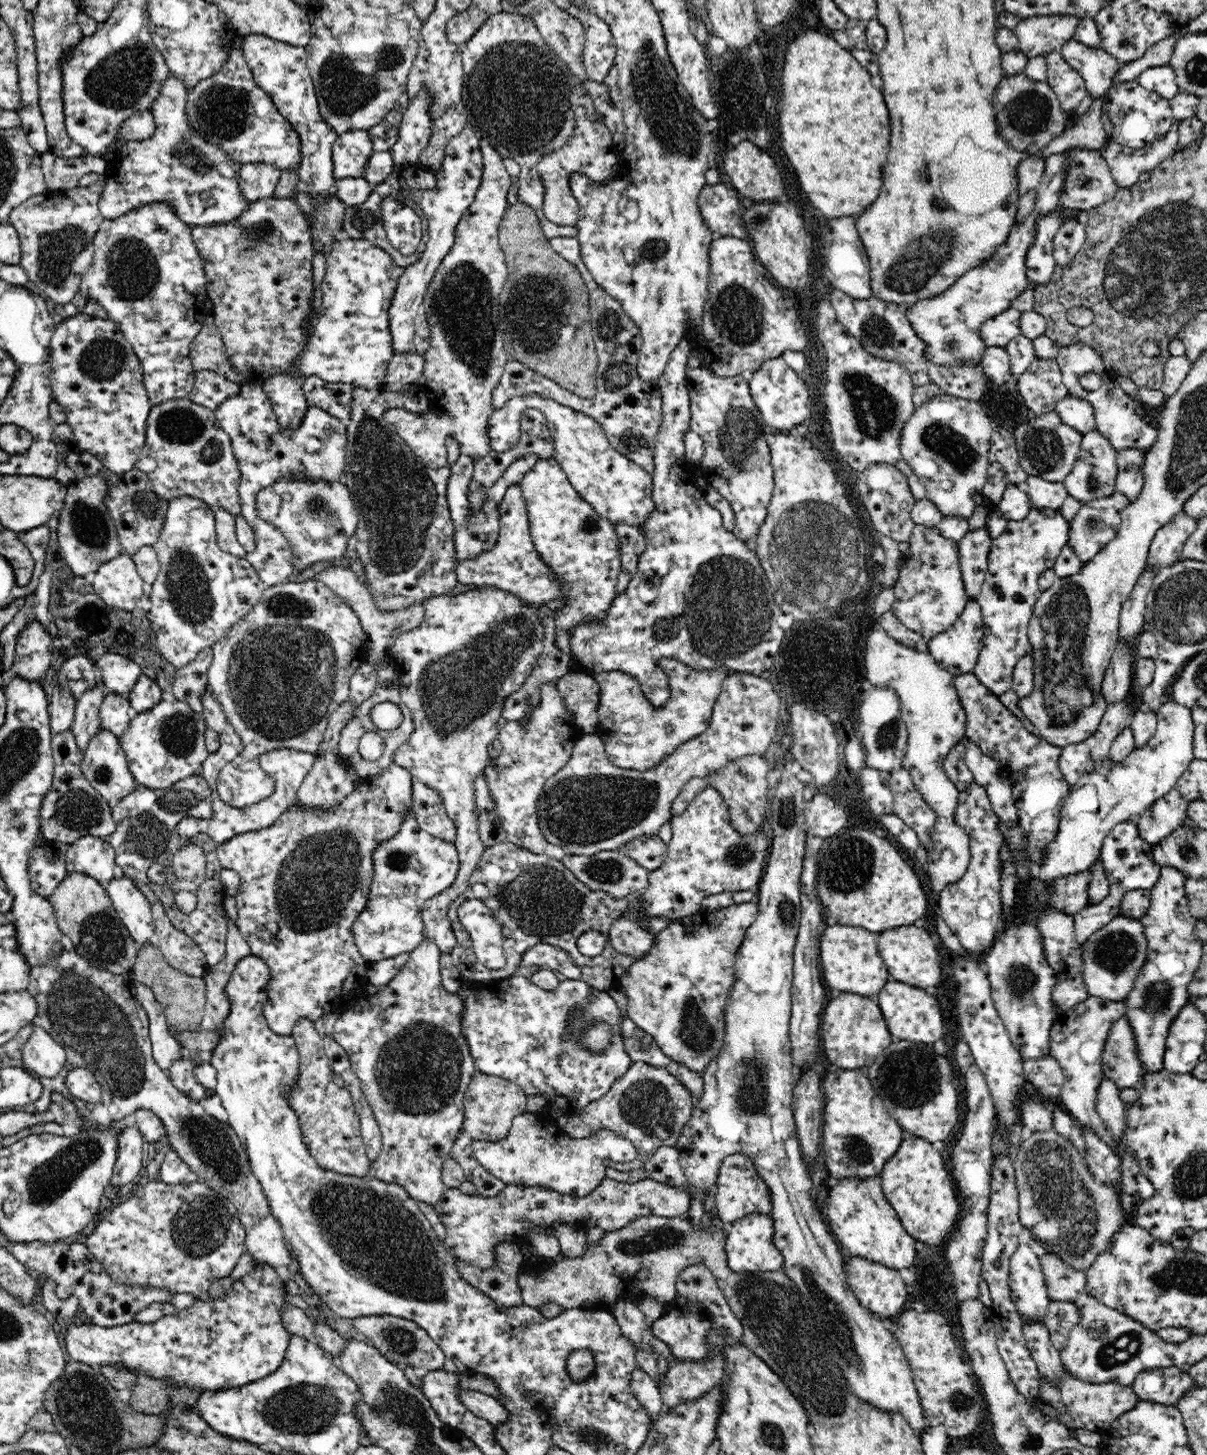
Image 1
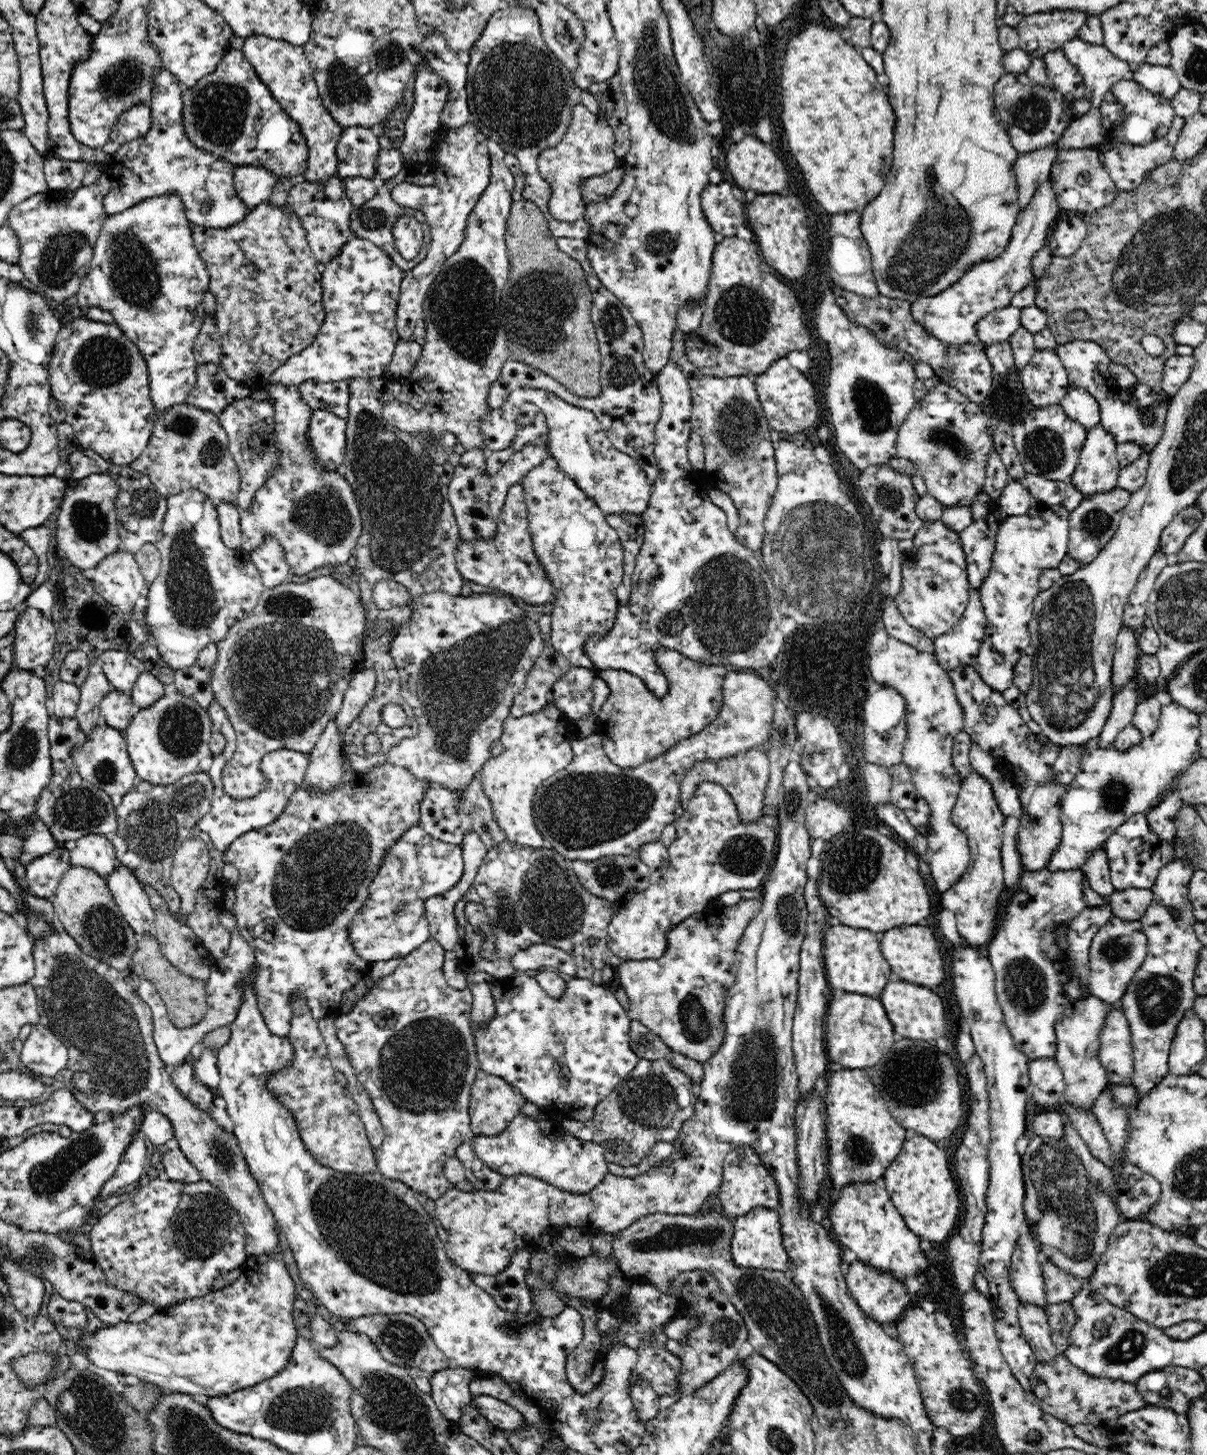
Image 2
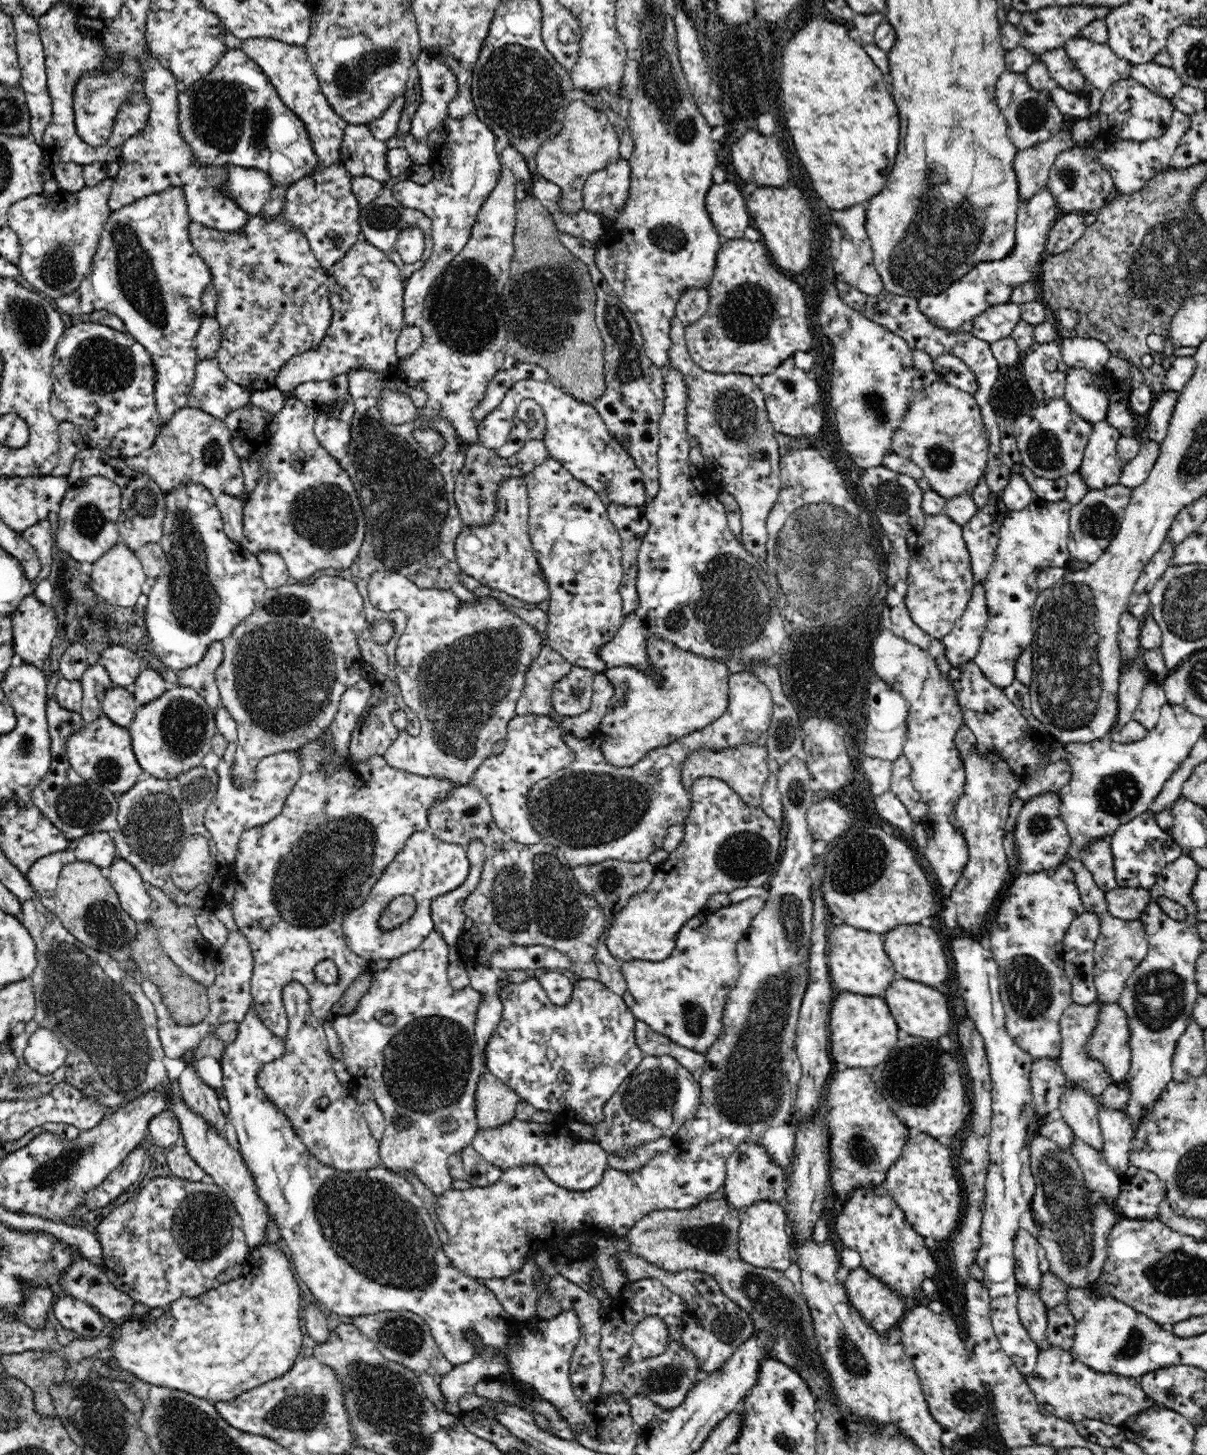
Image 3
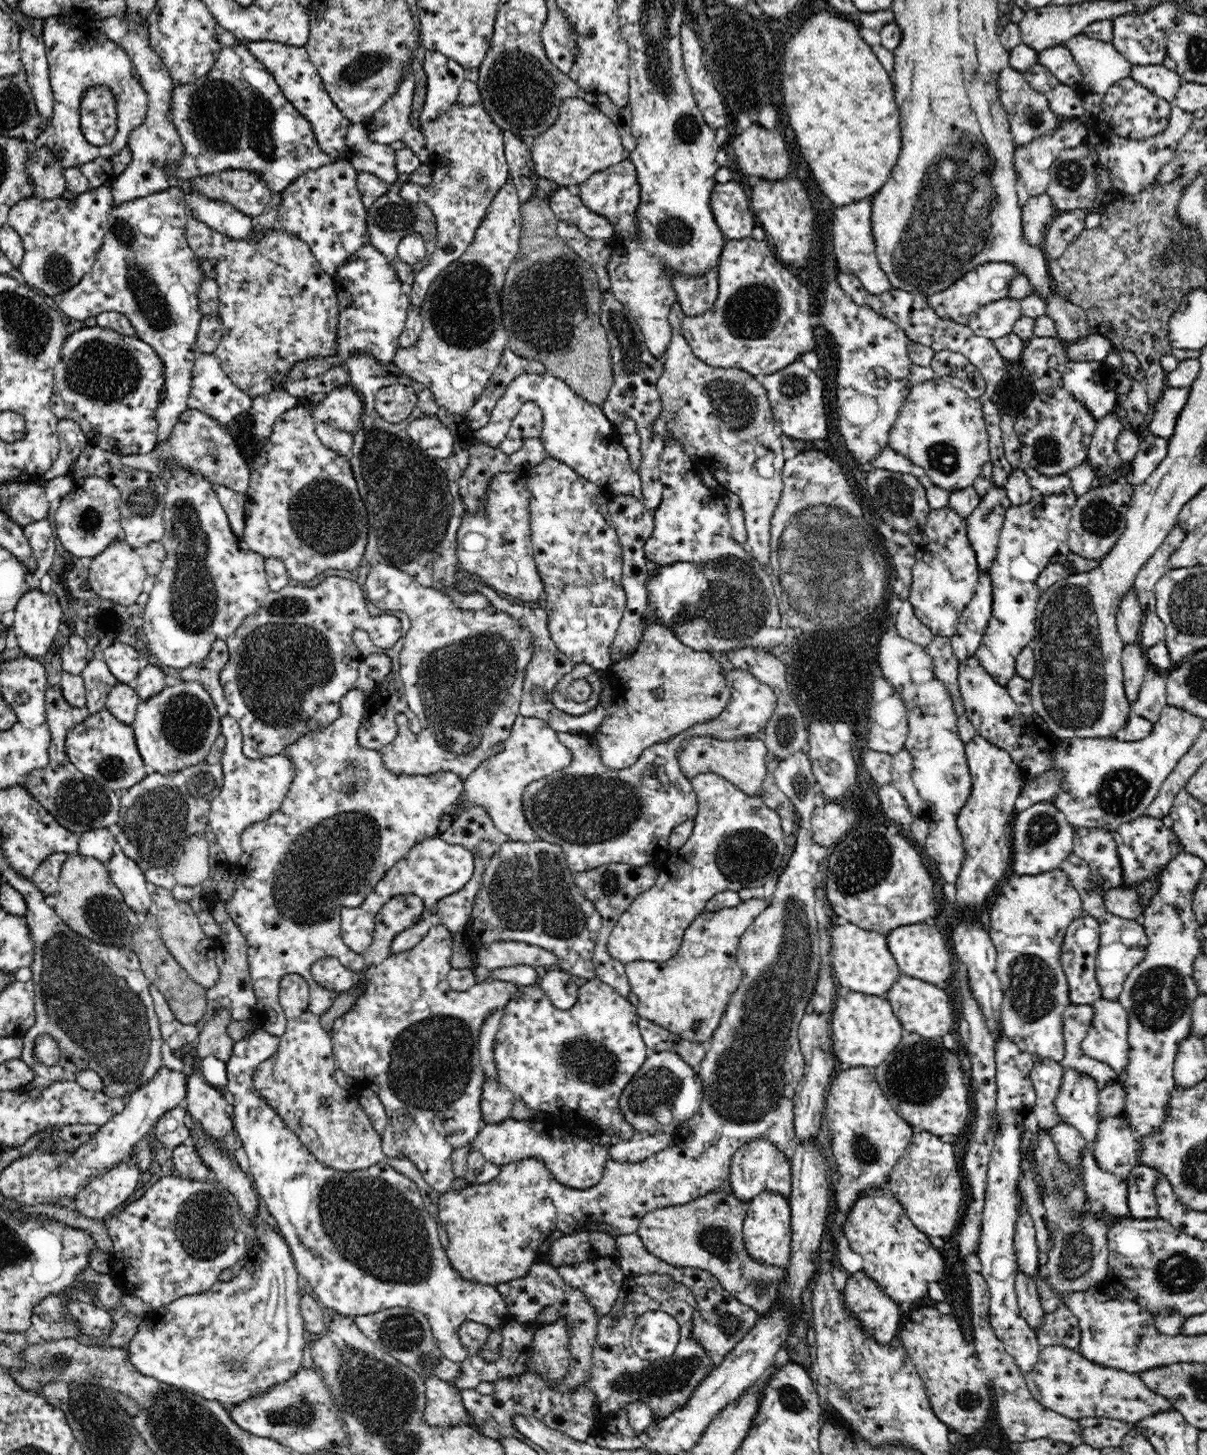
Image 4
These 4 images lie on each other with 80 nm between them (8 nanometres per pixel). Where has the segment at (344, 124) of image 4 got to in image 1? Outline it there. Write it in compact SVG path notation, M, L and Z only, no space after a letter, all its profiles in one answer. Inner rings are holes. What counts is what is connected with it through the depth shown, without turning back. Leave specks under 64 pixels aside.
M246 35L241 49L254 76L254 83L272 99L278 112L292 124L300 137L301 161L295 190L307 192L311 198L328 196L335 186L331 148L338 134L320 114L305 47L292 46L264 35Z

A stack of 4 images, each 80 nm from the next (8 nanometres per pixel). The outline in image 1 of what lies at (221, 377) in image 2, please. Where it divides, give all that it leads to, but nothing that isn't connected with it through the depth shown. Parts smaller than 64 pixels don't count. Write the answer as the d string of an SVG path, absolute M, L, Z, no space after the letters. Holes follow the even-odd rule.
M213 370L195 371L194 384L187 398L192 402L214 410L228 397L237 395L241 386Z

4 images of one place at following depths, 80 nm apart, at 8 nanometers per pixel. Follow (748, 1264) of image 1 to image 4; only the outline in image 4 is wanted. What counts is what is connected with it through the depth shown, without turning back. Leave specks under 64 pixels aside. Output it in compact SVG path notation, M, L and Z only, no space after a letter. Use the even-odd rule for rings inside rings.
M760 1192L746 1204L743 1222L746 1253L760 1264L786 1269L791 1260L791 1214L788 1199L779 1192Z

